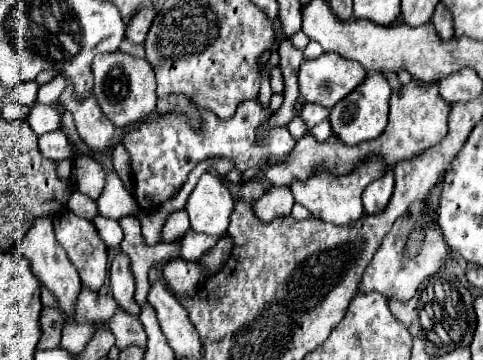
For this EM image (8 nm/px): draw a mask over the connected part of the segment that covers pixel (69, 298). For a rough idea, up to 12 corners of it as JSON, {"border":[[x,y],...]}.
{"border":[[52,218],[28,230],[22,252],[66,318],[82,288]]}

